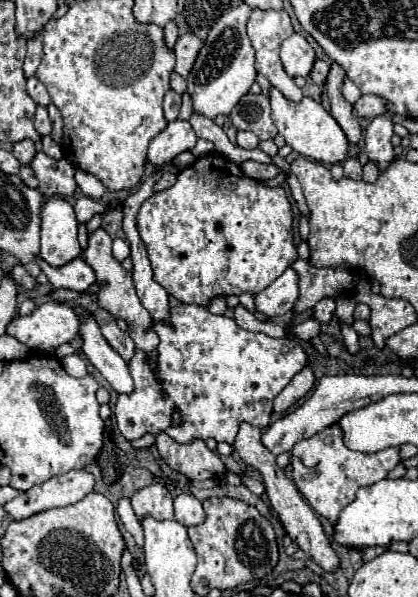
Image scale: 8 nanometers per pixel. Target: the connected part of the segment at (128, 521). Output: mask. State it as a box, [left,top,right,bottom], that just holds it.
[116,498,144,548]

